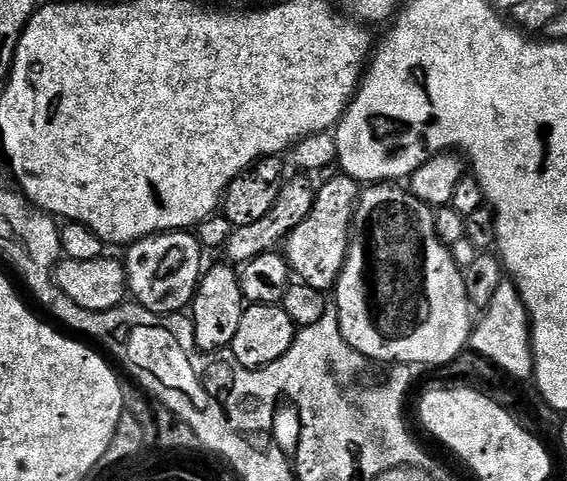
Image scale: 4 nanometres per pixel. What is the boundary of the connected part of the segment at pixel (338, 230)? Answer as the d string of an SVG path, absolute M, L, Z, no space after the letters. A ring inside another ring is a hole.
M337 174L316 191L314 208L290 233L283 245L283 254L290 269L302 283L328 293L329 289L338 285L343 266L347 262L348 244L354 225L355 209L361 193L360 183L344 174ZM298 273L298 274L297 274Z

